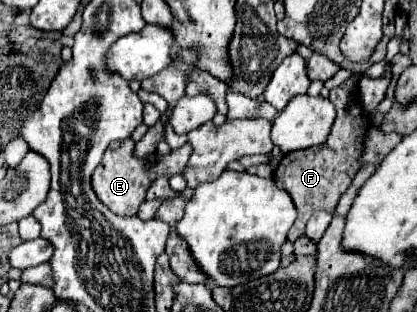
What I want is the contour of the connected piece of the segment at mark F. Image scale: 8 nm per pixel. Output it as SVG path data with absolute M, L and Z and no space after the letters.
M352 74L352 78L346 80L342 86L330 90L330 100L338 108L338 116L328 136L328 142L324 142L324 146L314 146L312 150L298 150L298 152L286 154L274 172L276 186L284 188L290 194L298 210L298 218L288 232L288 242L294 242L304 234L304 226L316 210L326 210L330 214L334 212L340 196L350 188L352 178L362 166L360 156L364 154L364 138L370 128L370 116L368 112L364 114L362 102L356 94L358 82L360 82L360 76Z

